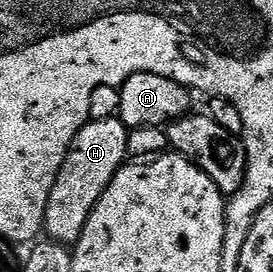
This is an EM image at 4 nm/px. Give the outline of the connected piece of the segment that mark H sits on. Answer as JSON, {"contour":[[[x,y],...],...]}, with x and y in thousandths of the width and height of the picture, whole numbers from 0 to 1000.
{"contour":[[[403,426],[381,441],[322,438],[282,507],[267,507],[238,596],[209,640],[209,669],[179,713],[179,757],[165,757],[158,835],[183,879],[212,897],[271,904],[297,875],[311,816],[326,816],[326,787],[341,787],[370,713],[385,713],[385,699],[469,585],[469,482],[440,441]]]}

